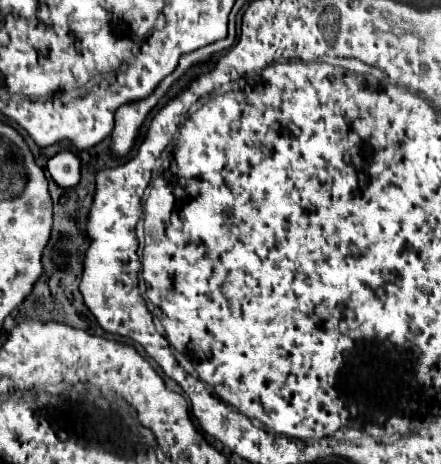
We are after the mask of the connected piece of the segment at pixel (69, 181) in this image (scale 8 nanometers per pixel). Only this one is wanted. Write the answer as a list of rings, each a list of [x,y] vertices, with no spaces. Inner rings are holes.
[[[62,150],[48,160],[48,172],[62,188],[72,188],[80,180],[80,158],[72,150]]]

